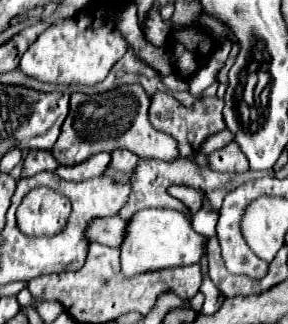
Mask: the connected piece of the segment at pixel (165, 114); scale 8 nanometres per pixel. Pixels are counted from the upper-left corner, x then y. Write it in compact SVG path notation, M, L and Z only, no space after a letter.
M155 92L153 98L151 98L151 108L149 108L149 120L153 124L155 130L159 132L165 132L165 134L171 134L177 144L179 144L179 154L183 158L193 158L195 154L195 146L201 144L211 136L211 134L217 134L221 130L225 130L225 122L223 122L223 116L221 116L221 110L223 110L223 100L219 98L199 98L191 108L185 108L179 100L175 100L171 94L167 92Z

